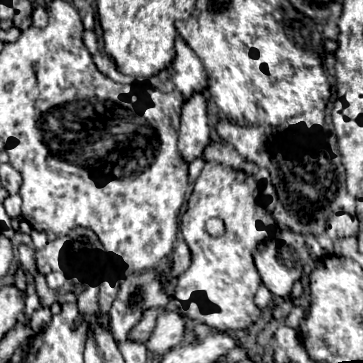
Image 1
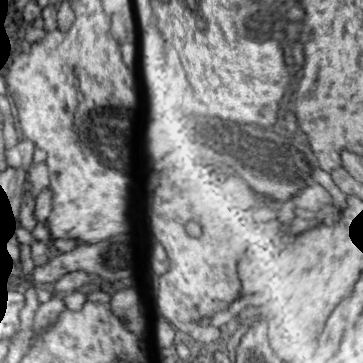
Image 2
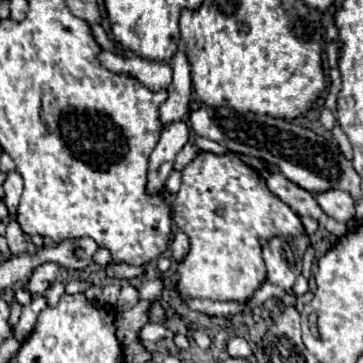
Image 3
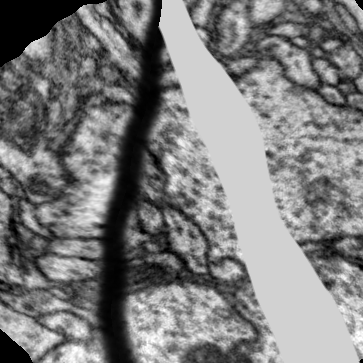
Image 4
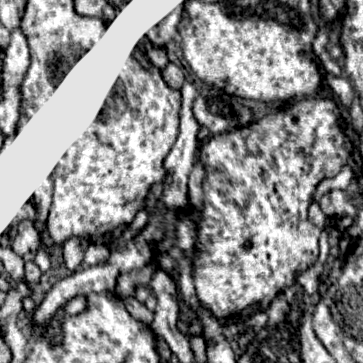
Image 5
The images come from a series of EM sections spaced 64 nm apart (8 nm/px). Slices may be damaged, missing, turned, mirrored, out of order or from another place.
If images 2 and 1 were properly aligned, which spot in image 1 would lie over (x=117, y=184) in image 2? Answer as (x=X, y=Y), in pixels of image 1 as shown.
(x=80, y=176)

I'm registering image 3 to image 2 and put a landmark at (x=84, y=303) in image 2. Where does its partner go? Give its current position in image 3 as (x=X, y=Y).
(x=58, y=300)

